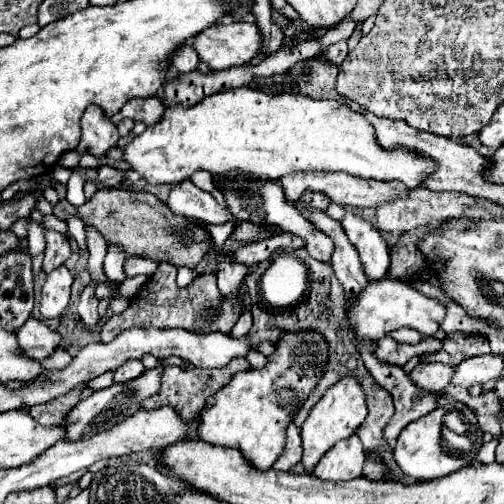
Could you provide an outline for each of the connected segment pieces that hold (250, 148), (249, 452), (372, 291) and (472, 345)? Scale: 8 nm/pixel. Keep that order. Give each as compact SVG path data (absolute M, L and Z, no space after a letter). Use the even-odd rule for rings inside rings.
M247 86L207 96L191 108L169 106L159 124L149 126L141 136L131 140L123 150L123 160L133 166L149 184L179 184L197 170L209 170L213 174L227 170L245 170L255 174L267 174L271 180L293 172L347 172L359 178L373 180L399 180L409 190L419 188L437 168L423 152L409 148L381 148L369 120L351 106L335 100L313 100L303 94L269 96L263 90Z
M315 330L283 332L263 368L235 374L225 388L209 396L201 410L199 438L209 444L239 448L259 470L271 468L283 452L287 426L311 396L323 376L327 360L329 344L323 334Z
M387 278L379 282L369 282L367 288L359 294L359 298L349 304L347 314L349 314L351 332L355 330L355 334L367 336L373 340L381 340L391 330L397 330L401 326L419 330L423 336L433 336L445 318L445 304L417 292L415 288L411 288L401 280Z
M453 332L447 334L447 338L443 340L443 348L435 354L423 356L421 360L435 360L435 362L443 362L449 366L457 366L461 360L473 358L473 356L481 356L481 354L489 354L489 342L481 336L465 336L463 332Z

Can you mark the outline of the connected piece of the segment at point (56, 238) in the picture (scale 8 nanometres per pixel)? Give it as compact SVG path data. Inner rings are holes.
M45 230L45 238L47 238L47 246L45 246L43 270L49 274L55 268L59 268L61 264L65 264L65 260L71 256L71 248L69 248L69 242L67 242L65 234Z

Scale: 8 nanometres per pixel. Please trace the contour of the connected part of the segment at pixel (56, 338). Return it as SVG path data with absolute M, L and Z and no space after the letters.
M29 318L25 326L17 330L17 340L19 340L21 350L29 358L45 360L59 348L61 334L57 330L51 330L45 322Z

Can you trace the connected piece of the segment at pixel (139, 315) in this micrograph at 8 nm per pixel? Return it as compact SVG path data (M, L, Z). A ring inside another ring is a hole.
M161 262L157 272L149 278L149 282L139 290L139 294L135 296L137 300L131 300L129 308L115 316L113 320L113 330L127 330L133 326L157 326L157 328L183 328L189 332L231 332L235 322L239 320L241 312L243 312L243 302L245 302L245 290L243 284L237 292L237 300L221 296L217 282L215 282L215 274L213 272L205 272L201 276L197 276L187 288L179 288L175 282L177 276L177 268L169 262ZM213 308L213 316L205 316L205 310Z

